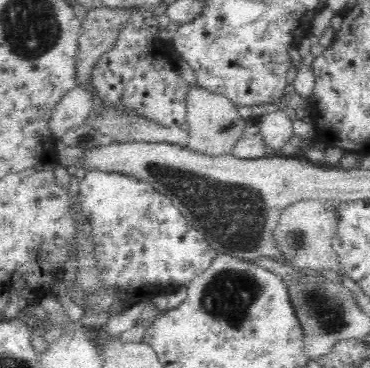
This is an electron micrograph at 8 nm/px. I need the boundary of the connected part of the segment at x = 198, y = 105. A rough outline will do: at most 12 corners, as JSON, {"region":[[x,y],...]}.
{"region":[[190,88],[189,149],[232,154],[250,122],[226,96]]}

